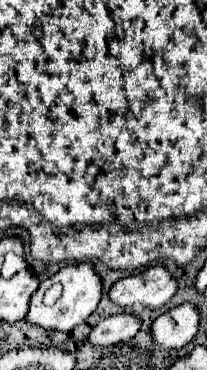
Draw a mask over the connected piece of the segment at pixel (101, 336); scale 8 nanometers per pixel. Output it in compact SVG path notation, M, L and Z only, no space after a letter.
M118 314L108 316L98 322L98 326L90 332L88 340L94 346L112 346L124 340L130 340L142 326L142 320L136 314Z

